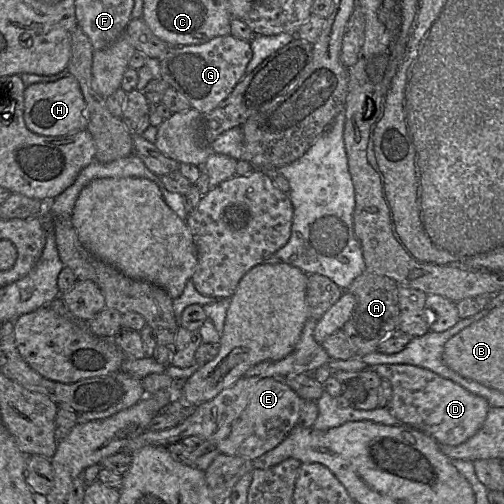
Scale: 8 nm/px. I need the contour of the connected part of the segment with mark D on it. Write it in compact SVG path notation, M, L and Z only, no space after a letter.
M378 364L369 366L392 385L389 412L401 423L432 436L440 445L457 446L482 427L489 408L488 401L466 390L450 379L426 368L409 364Z

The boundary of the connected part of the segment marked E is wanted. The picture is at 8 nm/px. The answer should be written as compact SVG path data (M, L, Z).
M243 376L232 386L221 391L212 400L195 407L179 425L166 430L145 431L131 440L124 451L133 454L145 446L168 446L173 443L180 443L184 438L197 436L210 442L211 446L222 454L243 456L254 460L279 445L288 436L298 423L304 402L305 400L290 388L284 382L284 379Z

